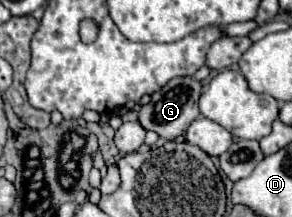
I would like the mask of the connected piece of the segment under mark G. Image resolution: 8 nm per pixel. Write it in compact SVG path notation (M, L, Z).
M192 76L174 78L162 90L152 94L150 104L140 108L140 124L146 130L158 132L160 138L164 138L164 140L174 140L174 138L182 136L186 132L186 128L190 126L190 122L200 116L200 108L198 108L200 94L202 94L202 82L200 80L196 80Z

